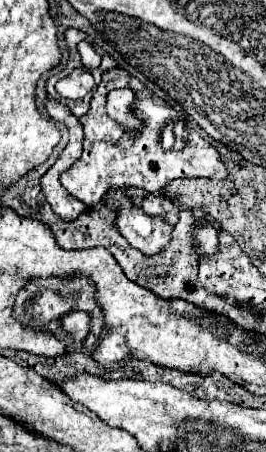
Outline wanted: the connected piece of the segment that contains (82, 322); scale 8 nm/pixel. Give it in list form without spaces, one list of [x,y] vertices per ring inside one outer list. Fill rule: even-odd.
[[[71,311],[67,315],[61,317],[61,327],[71,327],[71,335],[73,335],[73,341],[75,343],[83,343],[85,337],[89,335],[89,323],[91,323],[91,315],[85,313],[85,311]],[[75,327],[75,331],[73,331]]]

